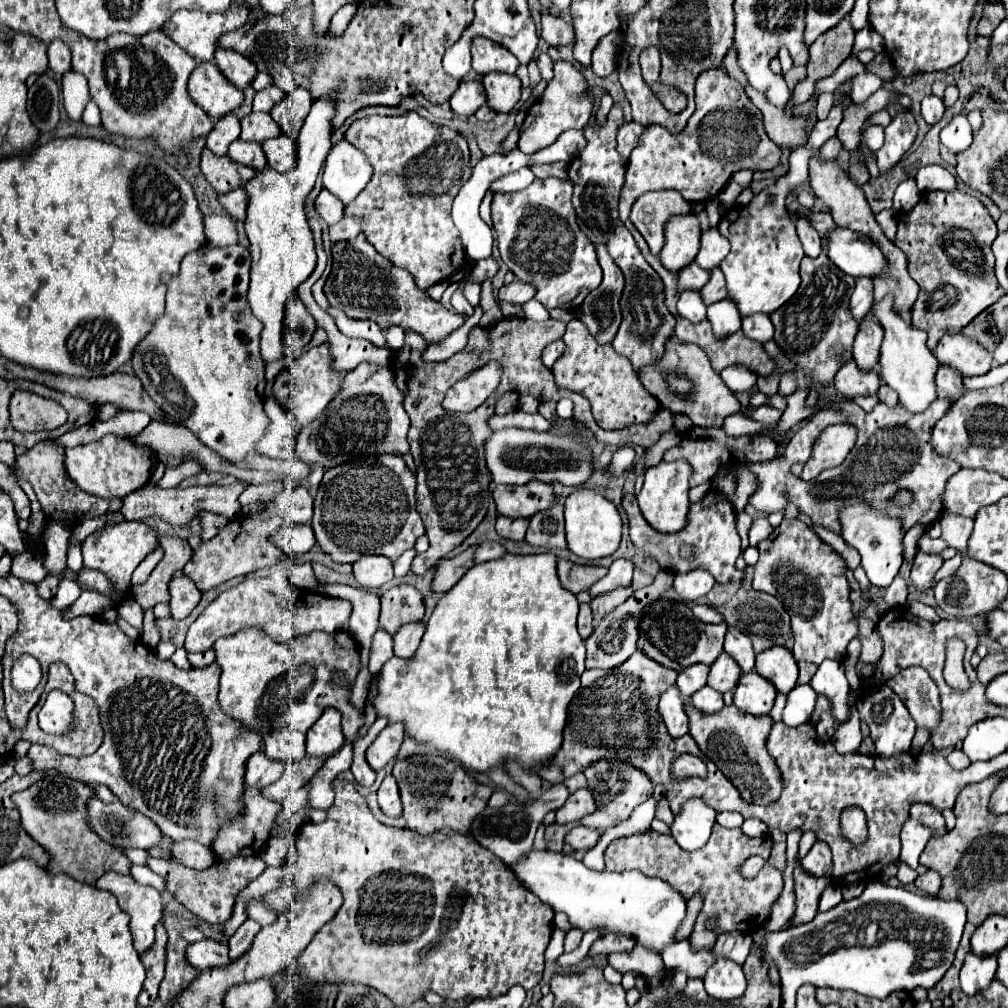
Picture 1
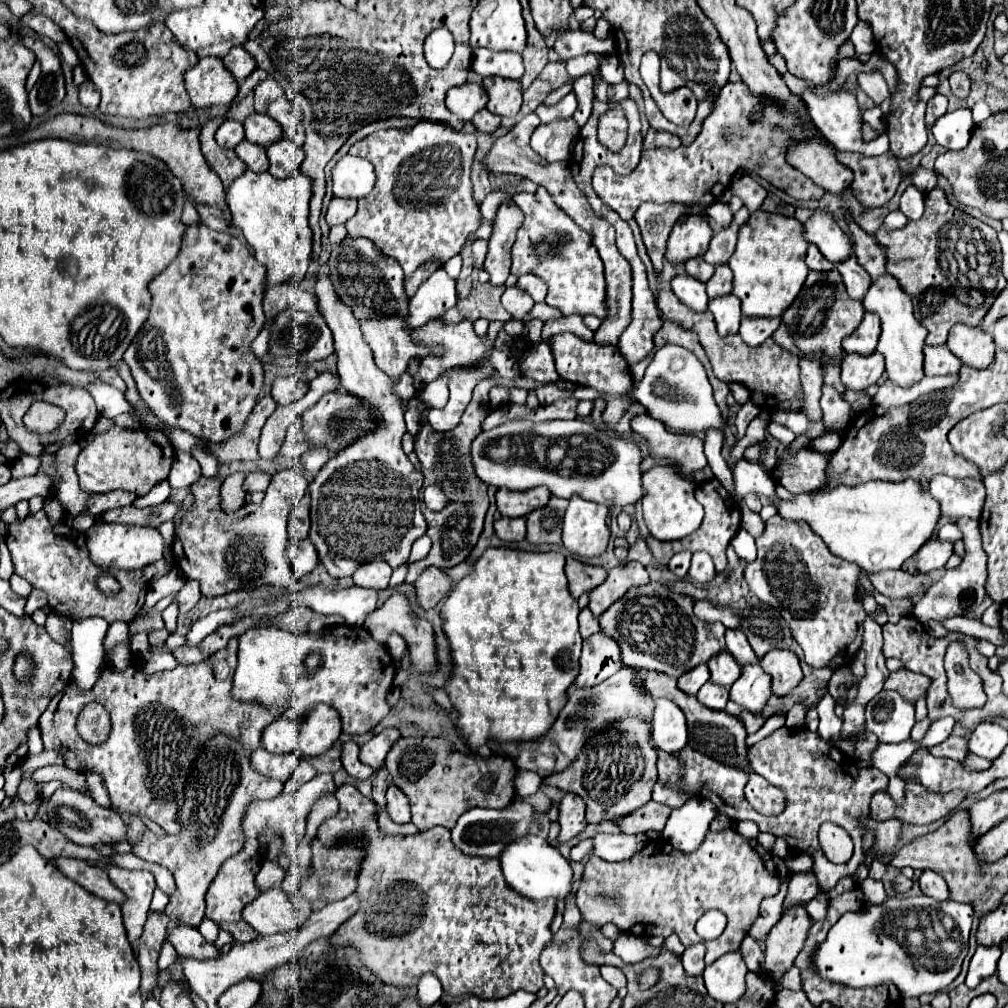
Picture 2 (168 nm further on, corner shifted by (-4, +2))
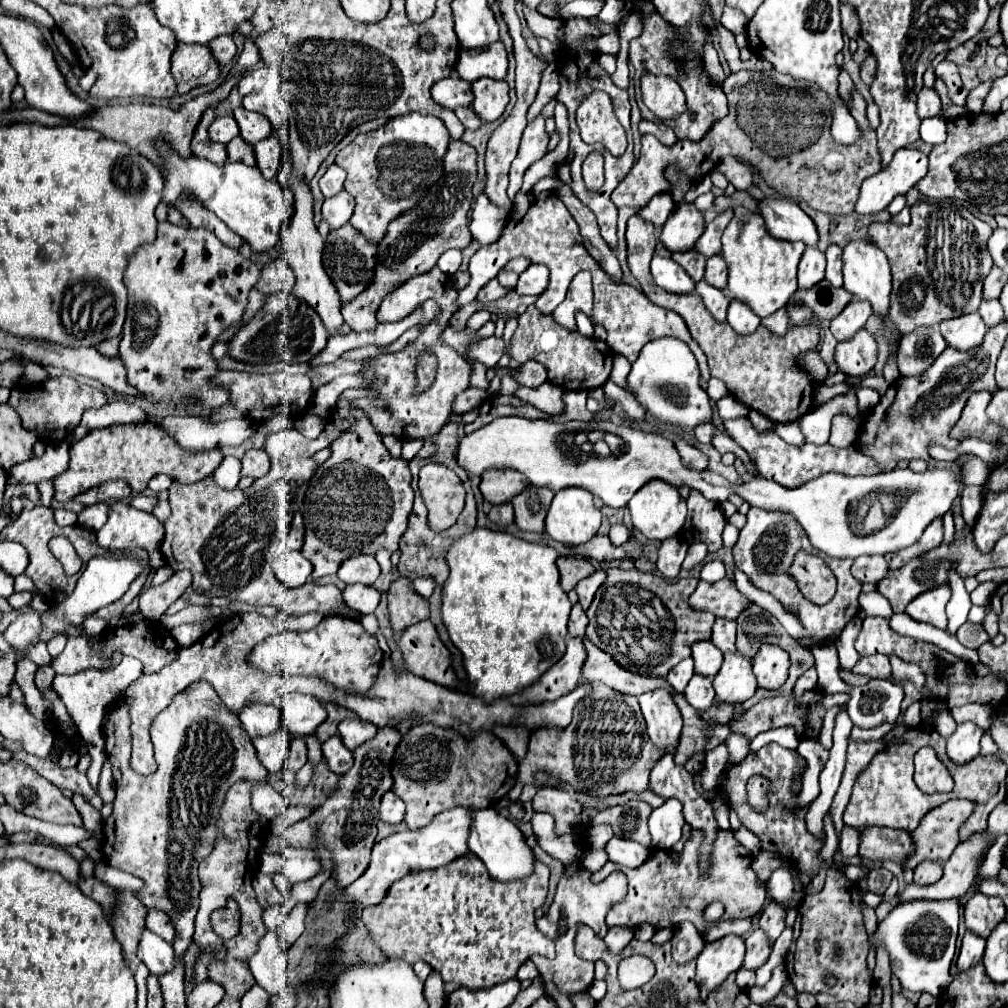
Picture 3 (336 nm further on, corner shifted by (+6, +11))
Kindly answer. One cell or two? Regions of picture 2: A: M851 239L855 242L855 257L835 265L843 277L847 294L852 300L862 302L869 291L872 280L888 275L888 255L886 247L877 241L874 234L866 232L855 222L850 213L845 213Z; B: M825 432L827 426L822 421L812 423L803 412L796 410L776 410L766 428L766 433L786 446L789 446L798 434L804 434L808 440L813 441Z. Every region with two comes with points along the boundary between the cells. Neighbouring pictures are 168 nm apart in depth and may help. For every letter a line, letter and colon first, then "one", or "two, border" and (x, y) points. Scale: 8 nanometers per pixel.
A: two, border (855, 256), (858, 263), (872, 279)
B: two, border (771, 419), (787, 426), (796, 434)

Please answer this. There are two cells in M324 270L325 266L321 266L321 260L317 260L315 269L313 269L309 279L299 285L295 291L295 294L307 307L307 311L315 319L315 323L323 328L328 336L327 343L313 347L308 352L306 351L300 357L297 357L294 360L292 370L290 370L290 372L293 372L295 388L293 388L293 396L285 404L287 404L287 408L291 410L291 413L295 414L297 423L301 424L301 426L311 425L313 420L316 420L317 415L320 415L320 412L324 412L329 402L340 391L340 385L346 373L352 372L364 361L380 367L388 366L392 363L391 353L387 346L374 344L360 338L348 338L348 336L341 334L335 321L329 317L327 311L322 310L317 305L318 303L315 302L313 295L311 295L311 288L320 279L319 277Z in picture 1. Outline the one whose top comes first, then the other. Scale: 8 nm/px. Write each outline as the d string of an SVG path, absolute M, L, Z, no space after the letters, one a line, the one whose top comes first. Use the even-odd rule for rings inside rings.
M317 260L315 269L313 269L309 279L305 280L305 282L296 288L295 294L298 295L299 299L301 299L301 302L303 302L303 304L307 307L307 311L309 311L311 316L313 316L315 323L323 328L328 336L329 350L331 355L331 368L333 371L340 373L352 372L352 370L355 370L355 368L357 368L357 366L364 361L368 361L369 363L380 367L390 365L390 363L392 363L392 359L390 350L388 350L387 346L374 344L360 338L348 338L348 336L341 334L339 329L337 329L335 321L329 317L327 311L322 310L322 308L317 305L318 303L315 302L313 295L311 295L311 288L320 279L319 277L323 274L324 270L325 266L321 266L321 260Z
M328 342L318 347L313 347L300 357L297 357L290 372L293 372L295 388L293 388L293 396L285 404L287 404L287 408L291 410L291 413L295 414L298 424L301 424L301 426L311 425L313 420L316 420L317 415L320 415L320 412L324 412L329 402L340 391L340 385L346 373L334 372L331 368Z

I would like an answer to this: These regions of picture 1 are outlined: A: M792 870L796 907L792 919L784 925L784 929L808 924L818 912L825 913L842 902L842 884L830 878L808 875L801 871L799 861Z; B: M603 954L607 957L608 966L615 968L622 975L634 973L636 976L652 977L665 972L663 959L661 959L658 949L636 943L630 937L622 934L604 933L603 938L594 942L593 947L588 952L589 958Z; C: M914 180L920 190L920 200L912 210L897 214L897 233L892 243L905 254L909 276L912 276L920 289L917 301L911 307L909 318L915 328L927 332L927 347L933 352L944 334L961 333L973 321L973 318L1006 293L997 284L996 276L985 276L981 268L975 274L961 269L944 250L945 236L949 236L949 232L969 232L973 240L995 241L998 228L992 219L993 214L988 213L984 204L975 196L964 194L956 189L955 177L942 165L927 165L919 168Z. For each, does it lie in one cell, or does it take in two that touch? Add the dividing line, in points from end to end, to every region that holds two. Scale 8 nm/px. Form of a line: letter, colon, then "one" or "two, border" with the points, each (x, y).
A: two, border (831, 880), (820, 894), (817, 905), (818, 911)
B: two, border (636, 943), (628, 951), (611, 952), (606, 955)
C: two, border (956, 189), (950, 191), (930, 190), (920, 193)

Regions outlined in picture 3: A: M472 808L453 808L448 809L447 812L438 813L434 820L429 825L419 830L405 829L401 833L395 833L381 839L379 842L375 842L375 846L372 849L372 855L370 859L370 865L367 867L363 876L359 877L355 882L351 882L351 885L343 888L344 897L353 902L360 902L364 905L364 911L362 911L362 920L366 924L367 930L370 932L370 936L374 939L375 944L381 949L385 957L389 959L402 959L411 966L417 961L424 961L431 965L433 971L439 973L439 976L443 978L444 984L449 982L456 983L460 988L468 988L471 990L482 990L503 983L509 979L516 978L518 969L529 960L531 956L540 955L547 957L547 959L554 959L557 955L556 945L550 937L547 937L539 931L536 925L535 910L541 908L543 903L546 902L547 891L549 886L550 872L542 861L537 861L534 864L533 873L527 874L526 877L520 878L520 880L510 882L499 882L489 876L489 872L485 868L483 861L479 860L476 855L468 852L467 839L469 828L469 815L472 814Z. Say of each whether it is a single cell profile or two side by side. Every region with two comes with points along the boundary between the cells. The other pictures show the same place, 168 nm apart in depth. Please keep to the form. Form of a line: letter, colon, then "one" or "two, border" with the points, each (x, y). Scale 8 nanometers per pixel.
A: two, border (467, 853), (436, 868), (410, 869), (388, 888), (386, 895), (378, 904), (364, 908)

